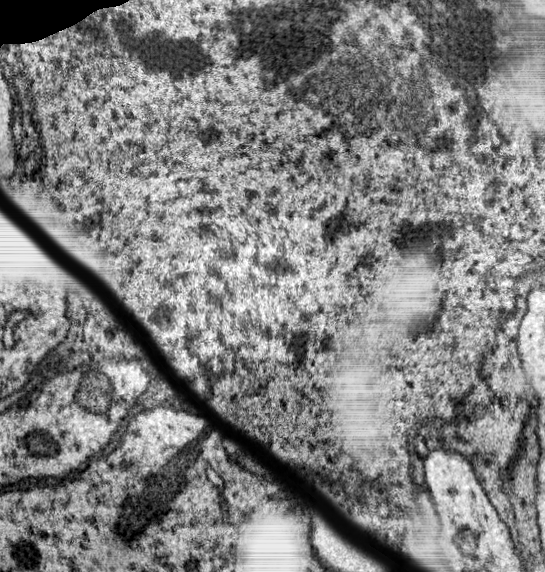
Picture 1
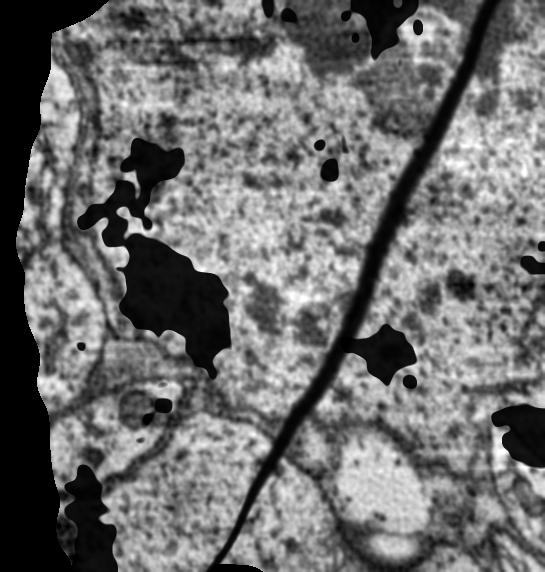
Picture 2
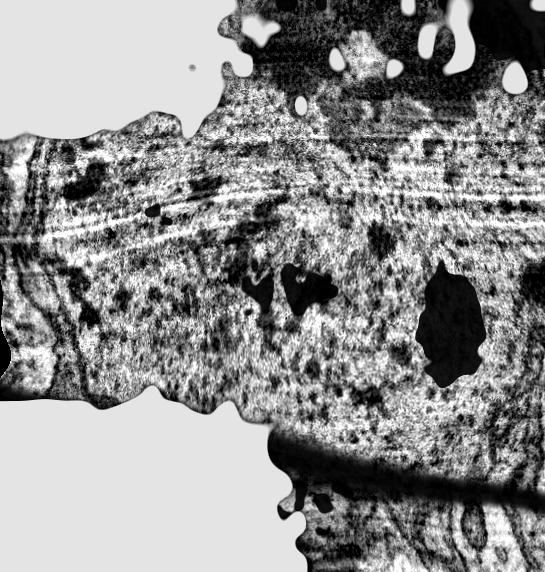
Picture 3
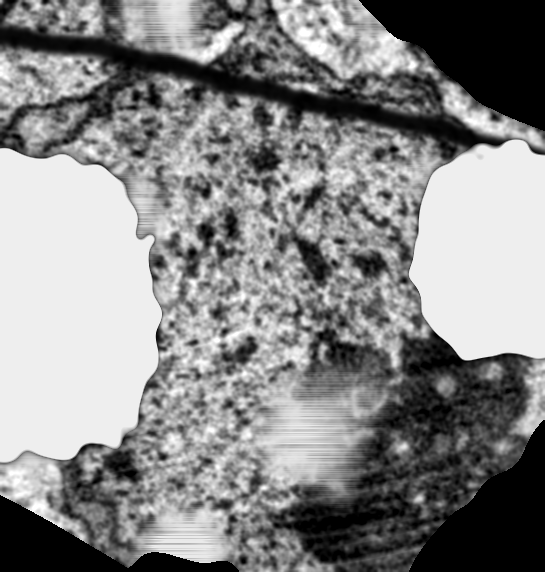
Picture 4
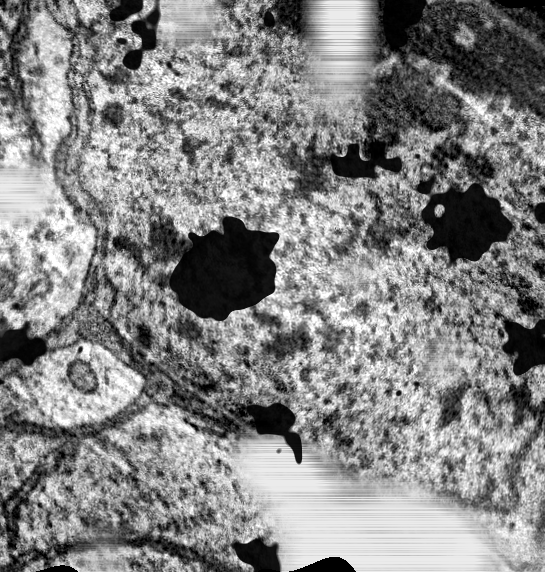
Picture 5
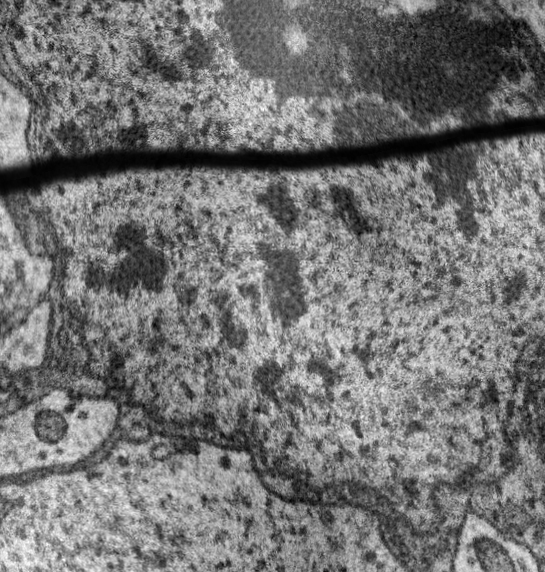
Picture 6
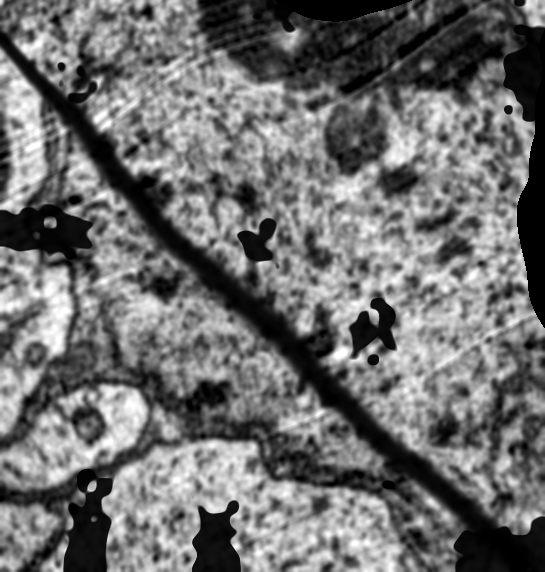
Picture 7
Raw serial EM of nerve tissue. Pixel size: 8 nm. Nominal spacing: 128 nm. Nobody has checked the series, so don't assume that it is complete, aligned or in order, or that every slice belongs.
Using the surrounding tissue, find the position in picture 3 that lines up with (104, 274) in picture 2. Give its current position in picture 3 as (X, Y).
(55, 310)

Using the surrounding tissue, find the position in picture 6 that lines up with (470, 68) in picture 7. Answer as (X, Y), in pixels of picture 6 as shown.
(482, 96)

